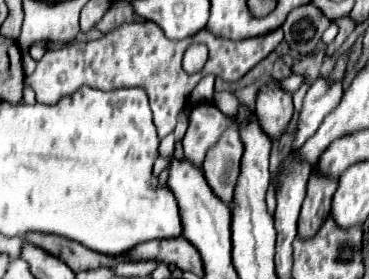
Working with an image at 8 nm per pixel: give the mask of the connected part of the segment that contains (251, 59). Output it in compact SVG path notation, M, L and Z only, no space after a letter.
M281 28L242 41L230 41L224 37L220 39L204 29L204 45L208 45L212 53L212 75L230 83L242 79L254 65L274 51L283 39Z

